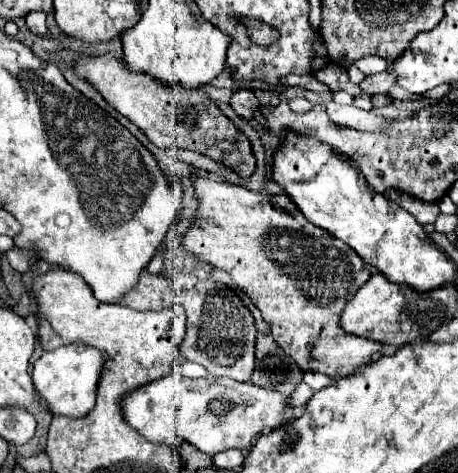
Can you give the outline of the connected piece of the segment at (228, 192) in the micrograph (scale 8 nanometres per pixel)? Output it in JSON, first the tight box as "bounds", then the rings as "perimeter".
{"bounds":[183,176,383,380],"perimeter":[[[207,176],[195,180],[195,192],[201,200],[199,214],[183,238],[187,252],[193,252],[203,262],[215,268],[227,270],[235,284],[243,288],[247,296],[253,298],[255,306],[261,310],[263,318],[271,326],[275,342],[301,364],[303,370],[319,370],[331,380],[343,378],[355,368],[371,362],[373,354],[381,354],[383,344],[345,332],[339,326],[339,316],[343,312],[343,298],[353,298],[353,294],[371,278],[369,268],[359,258],[359,254],[345,242],[333,238],[327,230],[313,226],[291,206],[285,194],[261,194],[247,190],[229,182],[215,182]]]}

